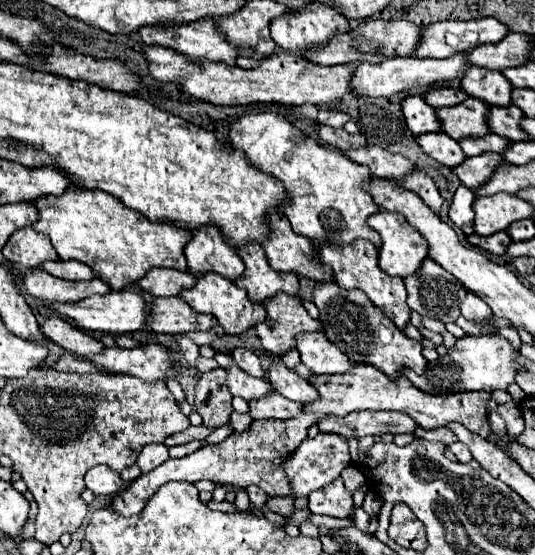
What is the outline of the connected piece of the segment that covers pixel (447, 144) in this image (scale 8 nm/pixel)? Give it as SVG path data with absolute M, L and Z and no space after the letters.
M444 132L422 134L422 136L418 136L418 144L428 156L432 156L434 160L438 160L440 164L446 164L450 168L454 168L466 160L466 154L462 152L460 144Z

